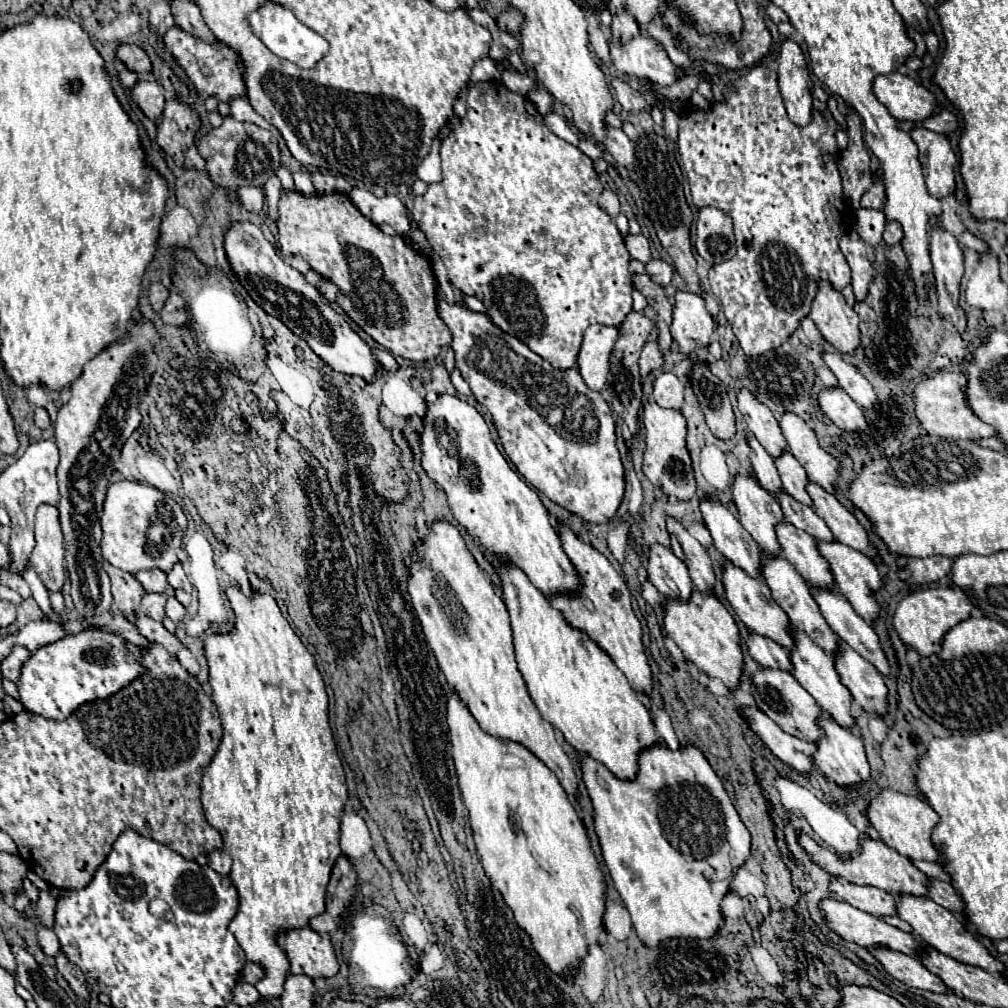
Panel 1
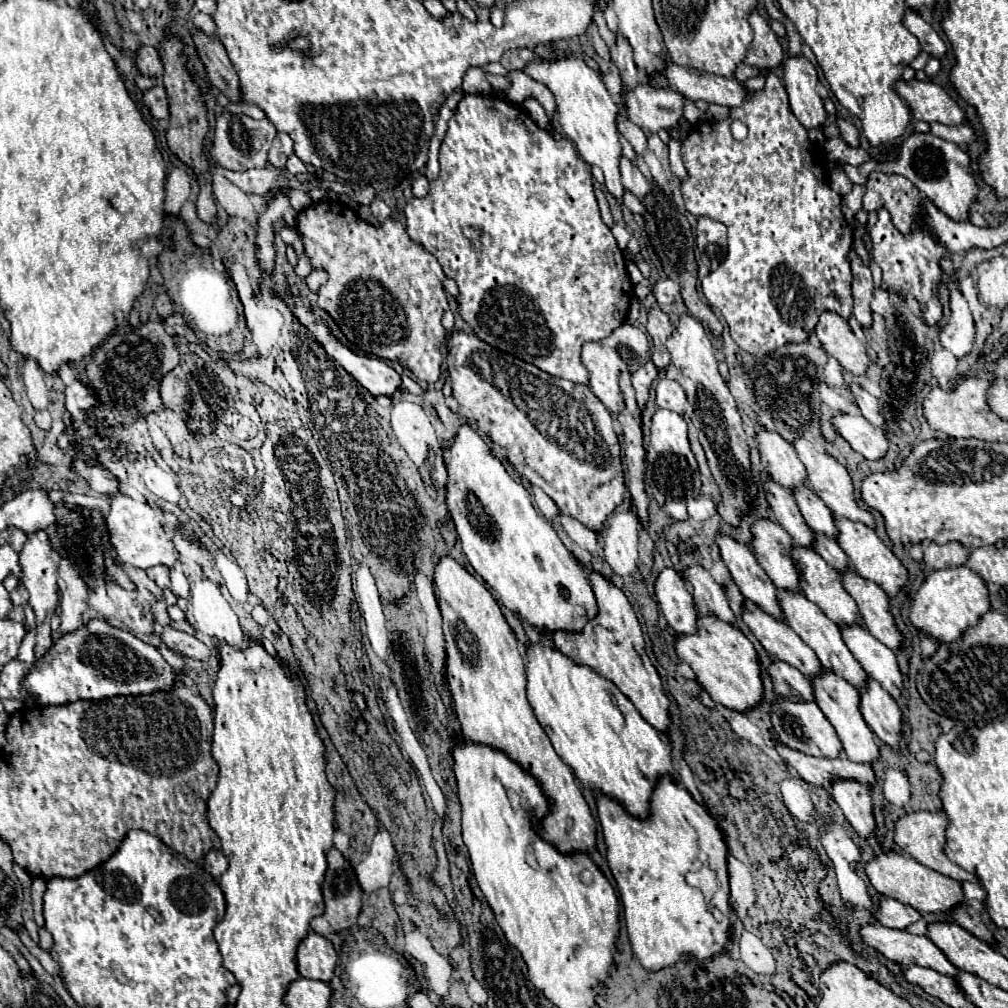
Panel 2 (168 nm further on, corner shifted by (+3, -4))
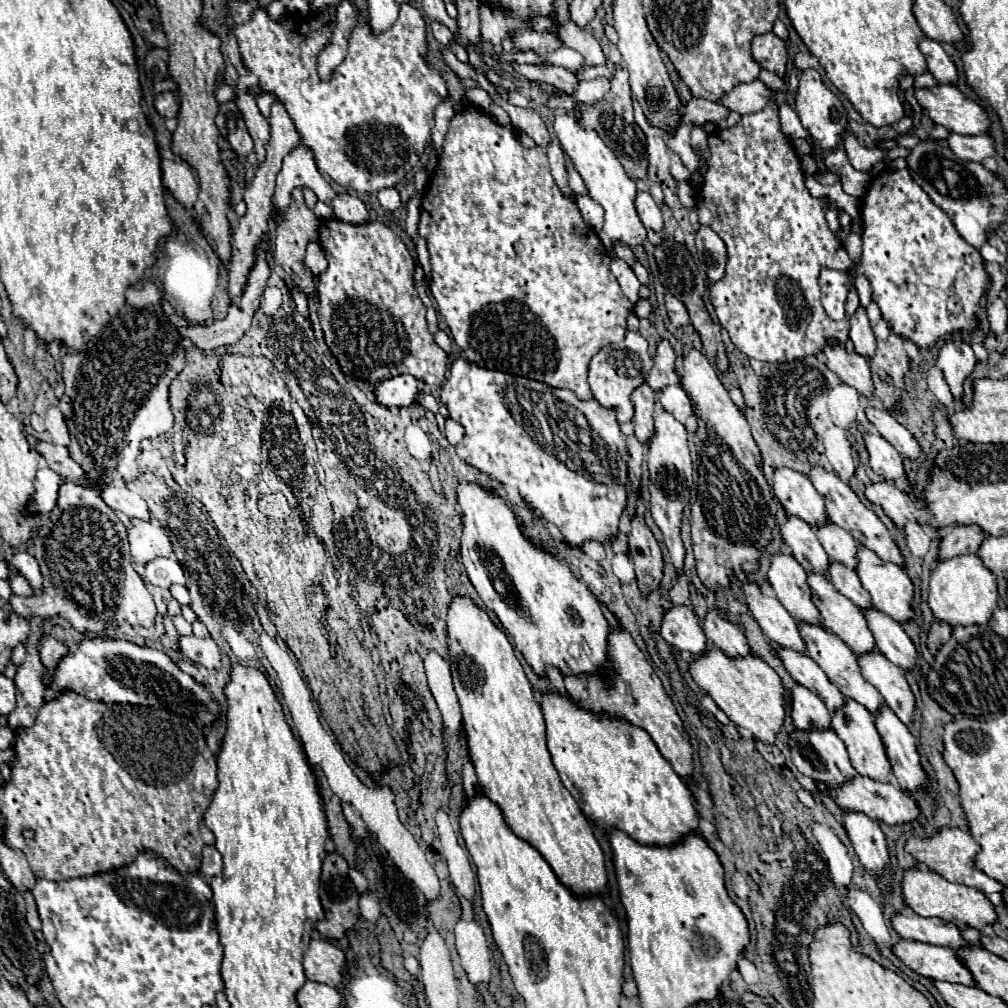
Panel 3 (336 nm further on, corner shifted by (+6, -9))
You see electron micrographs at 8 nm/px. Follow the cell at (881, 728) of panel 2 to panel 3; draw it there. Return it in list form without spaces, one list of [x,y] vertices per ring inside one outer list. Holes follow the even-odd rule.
[[[882,704],[874,714],[874,724],[886,748],[892,772],[900,782],[900,788],[914,792],[922,784],[926,784],[926,774],[920,766],[916,740],[908,732],[908,728],[900,722],[900,718],[886,704]]]

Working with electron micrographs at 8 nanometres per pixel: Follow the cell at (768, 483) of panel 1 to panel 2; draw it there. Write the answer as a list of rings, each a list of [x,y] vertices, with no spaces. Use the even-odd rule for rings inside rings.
[[[771,479],[765,485],[765,493],[767,493],[767,501],[769,501],[771,511],[773,511],[775,519],[779,521],[779,525],[793,537],[793,541],[799,547],[811,547],[815,541],[815,533],[805,523],[797,503],[795,503],[795,497]]]

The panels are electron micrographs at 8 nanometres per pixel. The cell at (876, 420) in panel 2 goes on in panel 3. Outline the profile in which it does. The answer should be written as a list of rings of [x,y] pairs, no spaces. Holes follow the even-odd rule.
[[[868,406],[866,408],[866,418],[870,420],[870,424],[902,454],[908,458],[918,458],[920,454],[920,446],[914,440],[914,436],[902,426],[898,424],[886,410],[878,410]]]

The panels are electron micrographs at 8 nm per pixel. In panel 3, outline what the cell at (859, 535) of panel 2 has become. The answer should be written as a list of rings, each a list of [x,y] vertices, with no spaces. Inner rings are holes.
[[[858,546],[858,566],[856,566],[856,572],[858,572],[858,578],[862,582],[862,586],[868,590],[870,598],[872,598],[872,604],[886,612],[888,616],[892,616],[894,620],[898,622],[904,622],[904,620],[910,620],[912,618],[912,608],[910,608],[910,600],[914,596],[914,586],[908,578],[908,574],[898,566],[898,564],[892,564],[892,562],[884,562],[880,560],[880,556],[872,550],[868,550],[866,546]]]

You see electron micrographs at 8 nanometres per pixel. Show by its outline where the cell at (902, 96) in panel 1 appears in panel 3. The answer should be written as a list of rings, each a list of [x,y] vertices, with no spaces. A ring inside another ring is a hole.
[[[936,84],[932,88],[916,88],[918,104],[934,124],[944,126],[956,134],[982,134],[990,122],[986,112],[968,100],[952,84]]]

